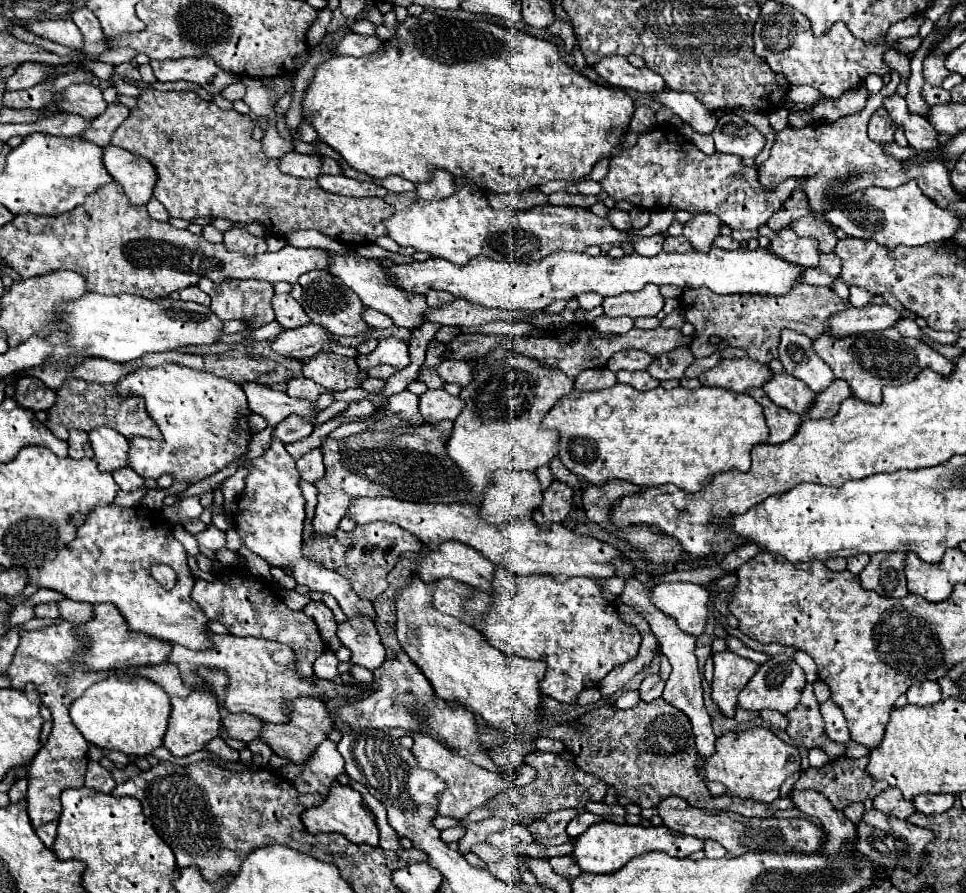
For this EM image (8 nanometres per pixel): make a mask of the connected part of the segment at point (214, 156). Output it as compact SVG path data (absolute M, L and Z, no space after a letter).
M148 90L138 96L138 108L130 112L124 124L114 132L112 144L124 148L136 156L146 158L158 172L154 198L158 198L172 218L200 218L214 216L232 222L258 222L270 234L284 236L290 230L312 228L330 238L350 244L372 244L378 236L384 236L384 220L392 216L392 206L382 198L348 198L322 190L316 180L296 180L286 176L278 168L278 160L270 160L262 152L262 144L252 138L250 116L236 110L220 110L216 104L200 98L192 90L160 92Z

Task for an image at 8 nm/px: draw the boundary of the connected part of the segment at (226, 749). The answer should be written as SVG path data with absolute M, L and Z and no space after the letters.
M216 736L216 738L212 738L208 744L206 744L206 748L204 748L206 752L210 752L212 756L216 756L216 758L222 758L224 762L238 762L240 760L240 754L236 752L236 750L232 750L220 736Z

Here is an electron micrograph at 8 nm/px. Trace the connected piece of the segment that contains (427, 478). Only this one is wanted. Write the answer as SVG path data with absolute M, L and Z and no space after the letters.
M444 420L438 424L422 424L416 428L396 426L382 432L368 430L342 440L326 438L320 446L320 452L324 454L326 476L316 484L318 506L312 520L316 534L334 534L334 530L338 530L338 522L344 518L344 510L348 508L350 500L358 496L394 496L406 502L444 504L472 500L472 494L468 494L464 480L460 478L460 470L456 470L456 464L444 450L450 432L452 422Z

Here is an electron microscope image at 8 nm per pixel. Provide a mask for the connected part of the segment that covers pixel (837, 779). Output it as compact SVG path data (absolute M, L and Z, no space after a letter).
M842 756L838 760L832 760L832 762L824 764L824 766L820 766L820 768L808 768L808 770L804 770L800 774L798 782L794 784L794 790L814 790L814 792L820 792L820 794L824 794L830 800L830 804L836 810L844 810L846 806L850 806L854 802L872 800L874 796L884 792L888 788L888 784L868 776L866 774L866 764L868 764L868 758L848 758L848 756Z

